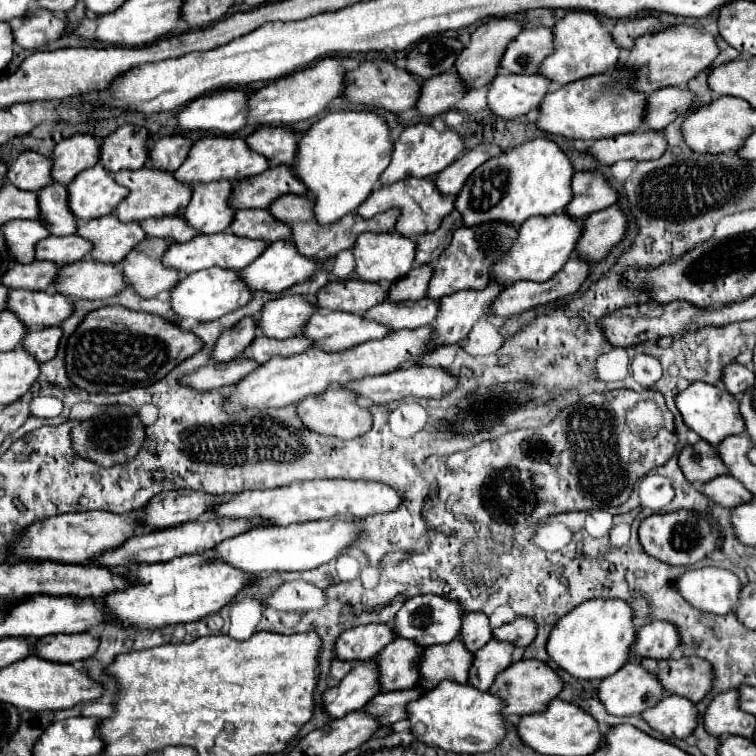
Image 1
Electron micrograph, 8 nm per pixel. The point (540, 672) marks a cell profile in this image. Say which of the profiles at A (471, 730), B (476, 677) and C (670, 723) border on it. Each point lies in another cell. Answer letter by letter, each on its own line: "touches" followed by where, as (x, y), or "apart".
A: touches (503, 700)
B: touches (497, 675)
C: apart

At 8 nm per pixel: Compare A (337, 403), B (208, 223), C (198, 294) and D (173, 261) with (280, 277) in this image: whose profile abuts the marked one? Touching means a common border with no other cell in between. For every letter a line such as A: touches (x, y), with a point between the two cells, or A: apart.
A: apart
B: apart
C: touches (244, 282)
D: touches (255, 259)

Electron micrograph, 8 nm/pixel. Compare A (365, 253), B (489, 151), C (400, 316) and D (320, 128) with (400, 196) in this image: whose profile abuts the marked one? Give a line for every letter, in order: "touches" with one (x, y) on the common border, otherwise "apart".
A: touches (403, 235)
B: touches (440, 191)
C: apart
D: touches (366, 198)

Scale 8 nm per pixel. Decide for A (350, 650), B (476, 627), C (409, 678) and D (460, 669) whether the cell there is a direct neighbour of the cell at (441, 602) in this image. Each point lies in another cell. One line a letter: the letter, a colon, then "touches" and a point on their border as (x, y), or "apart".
A: touches (393, 629)
B: touches (462, 625)
C: touches (412, 639)
D: touches (442, 643)

